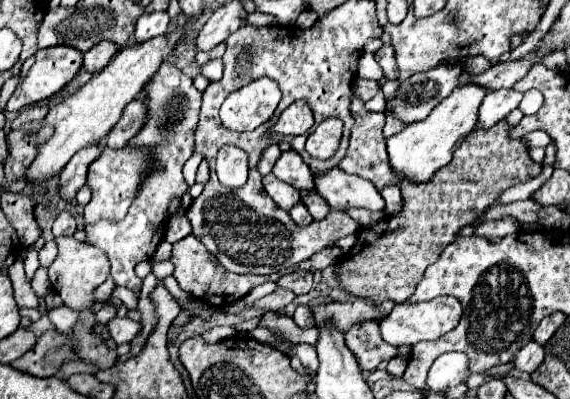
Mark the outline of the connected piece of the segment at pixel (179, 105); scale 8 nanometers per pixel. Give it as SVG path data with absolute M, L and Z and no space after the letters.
M161 66L159 72L151 78L151 82L145 86L145 96L149 100L149 120L143 126L143 130L129 142L133 146L153 146L159 168L149 174L149 178L143 182L137 198L133 200L127 216L119 222L101 220L97 224L85 226L87 244L101 248L109 260L111 260L111 278L115 286L127 286L135 292L141 290L141 278L133 272L135 264L141 260L149 260L159 242L165 234L165 224L169 220L167 208L171 198L183 196L187 190L187 184L183 180L181 168L193 154L193 132L199 120L199 106L201 106L201 92L193 86L193 80L185 76L175 66Z

